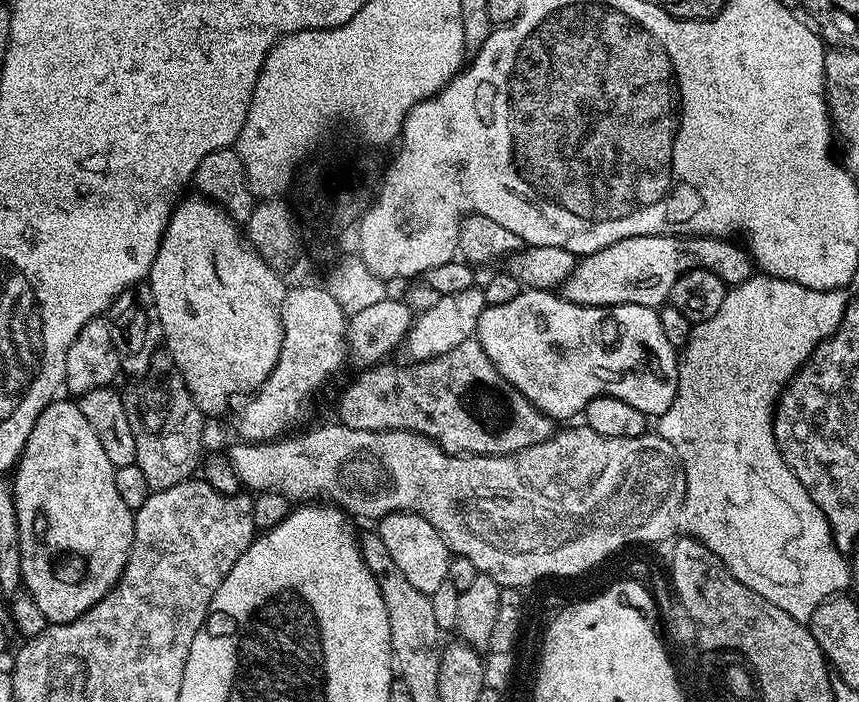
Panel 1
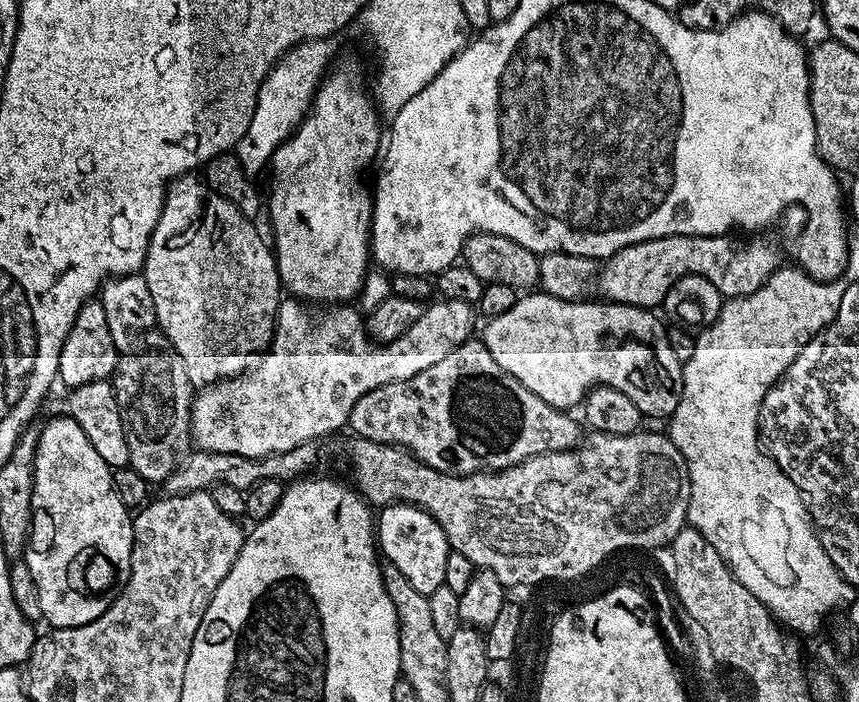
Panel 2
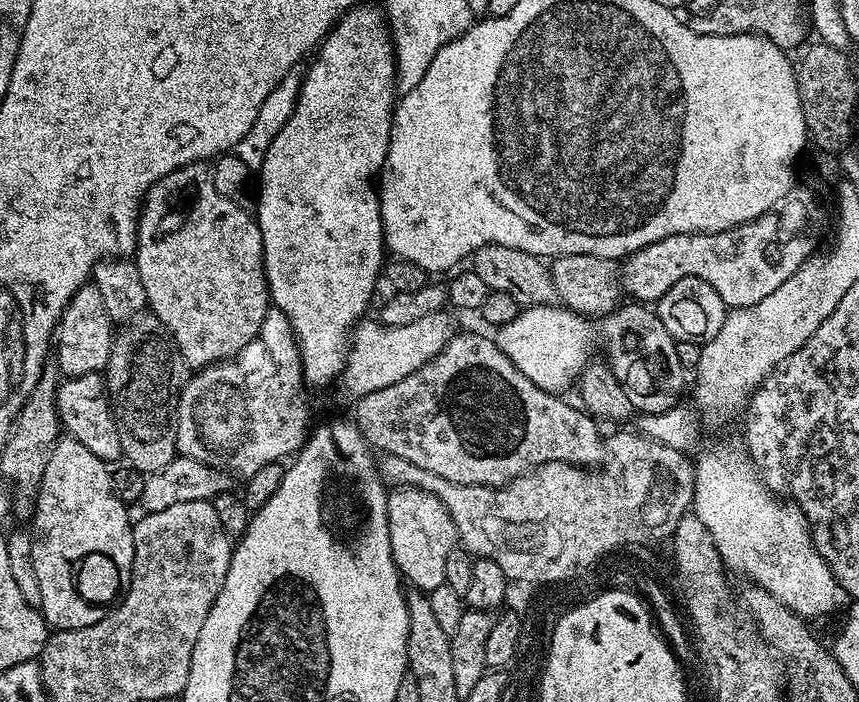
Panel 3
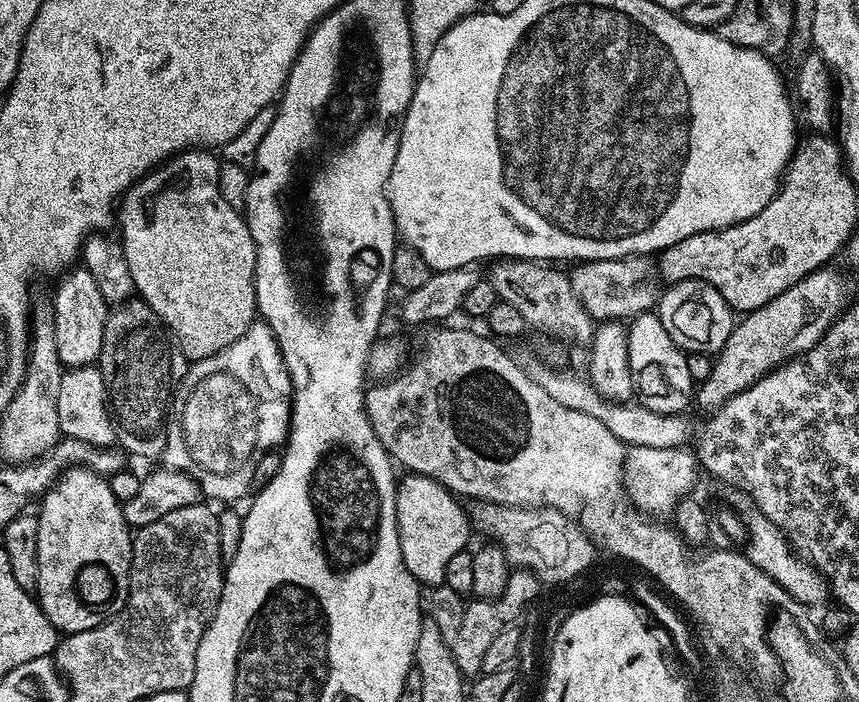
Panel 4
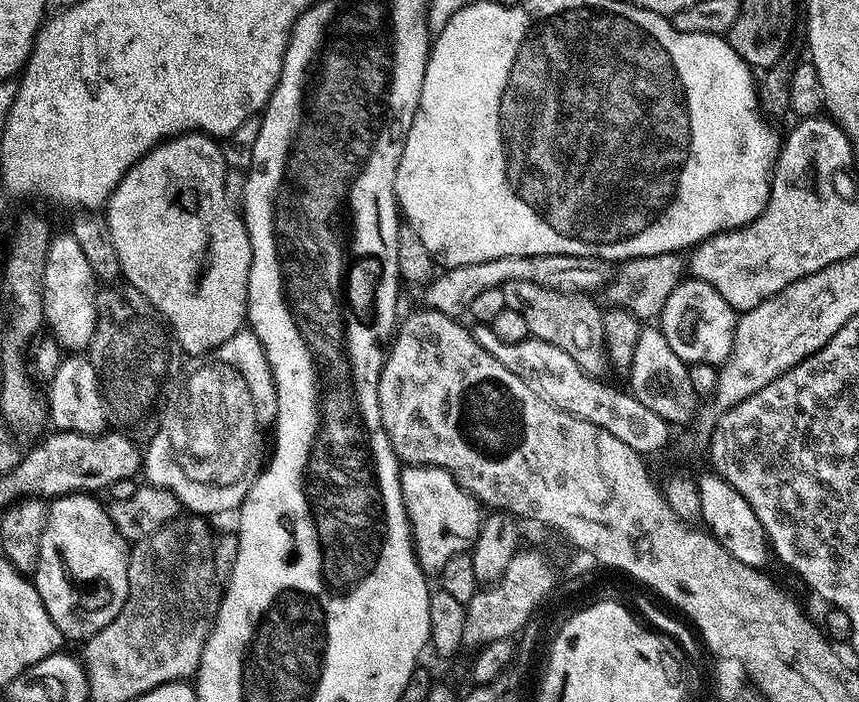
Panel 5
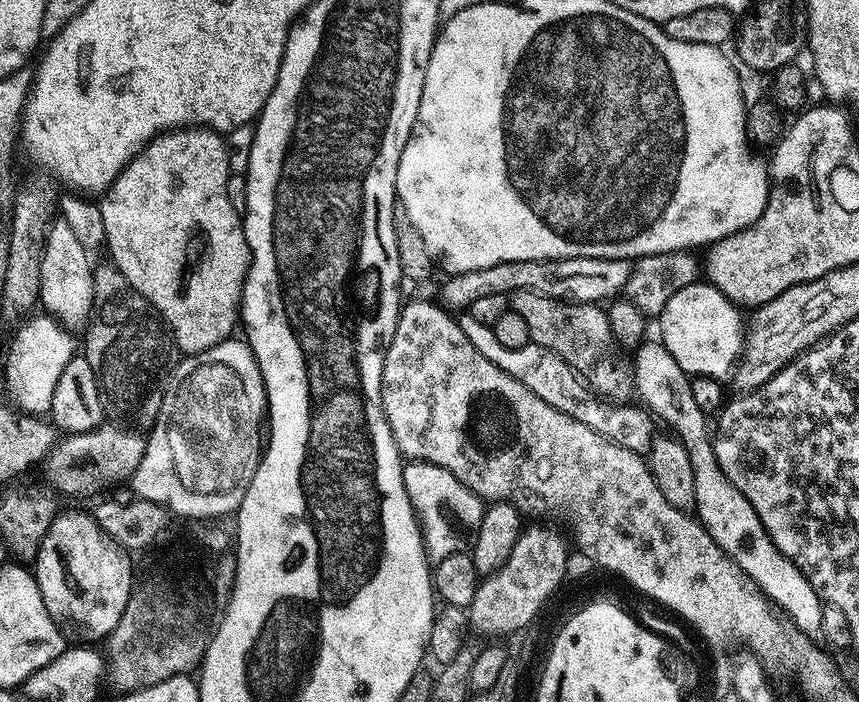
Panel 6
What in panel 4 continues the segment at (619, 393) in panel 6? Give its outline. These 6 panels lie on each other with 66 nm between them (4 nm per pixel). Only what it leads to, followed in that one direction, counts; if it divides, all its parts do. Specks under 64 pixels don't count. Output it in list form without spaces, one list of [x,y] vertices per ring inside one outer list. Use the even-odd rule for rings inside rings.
[[[511,258],[501,259],[492,266],[490,279],[497,297],[516,307],[522,318],[526,318],[529,329],[541,328],[542,331],[561,336],[564,340],[573,340],[576,344],[584,344],[583,346],[591,345],[594,321],[582,302],[578,302],[572,289],[572,281],[565,273],[563,276],[554,269],[557,267],[544,262]]]

